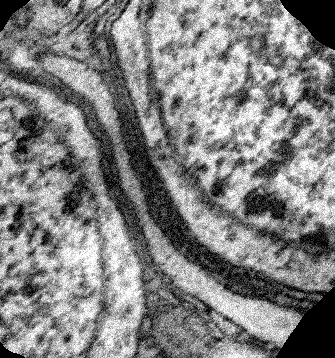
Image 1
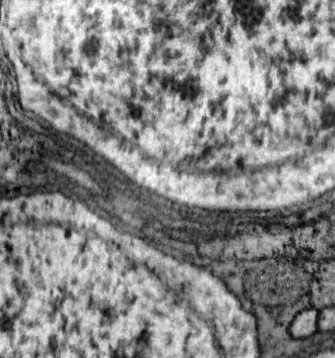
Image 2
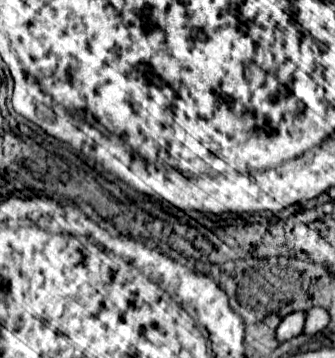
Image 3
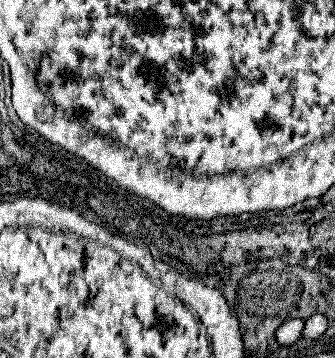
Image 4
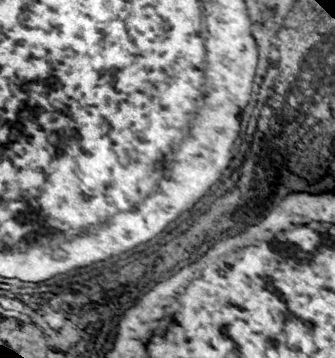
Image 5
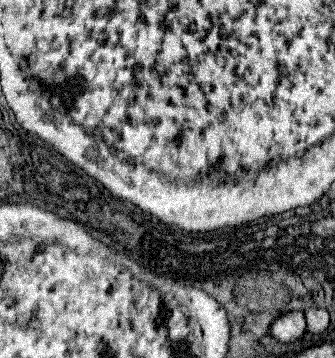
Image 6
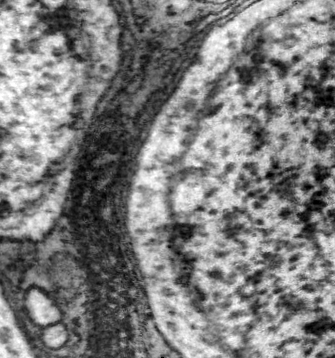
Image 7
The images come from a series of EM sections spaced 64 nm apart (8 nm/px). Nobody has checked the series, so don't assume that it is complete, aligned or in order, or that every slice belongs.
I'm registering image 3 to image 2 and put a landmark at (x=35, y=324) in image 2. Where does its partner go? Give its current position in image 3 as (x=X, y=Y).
(x=20, y=331)

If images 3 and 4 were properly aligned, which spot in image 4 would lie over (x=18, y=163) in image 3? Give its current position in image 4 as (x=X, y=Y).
(x=19, y=166)

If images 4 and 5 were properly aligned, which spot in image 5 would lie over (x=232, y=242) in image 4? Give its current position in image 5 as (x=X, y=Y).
(x=258, y=152)

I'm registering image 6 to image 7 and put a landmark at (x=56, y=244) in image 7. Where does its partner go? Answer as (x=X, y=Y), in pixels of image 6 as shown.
(x=221, y=296)

